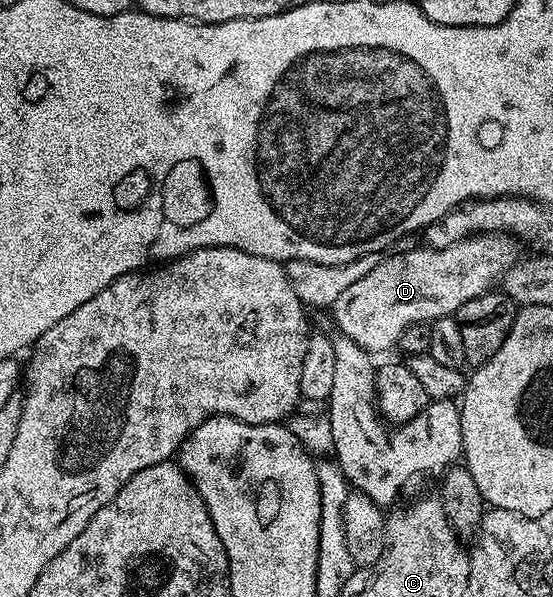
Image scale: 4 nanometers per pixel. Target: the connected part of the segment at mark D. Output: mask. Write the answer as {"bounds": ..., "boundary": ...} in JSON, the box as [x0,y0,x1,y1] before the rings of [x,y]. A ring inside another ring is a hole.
{"bounds":[332,233,520,355],"boundary":[[[479,233],[460,243],[452,243],[452,247],[421,248],[411,247],[405,253],[391,252],[383,256],[381,263],[373,271],[368,271],[364,279],[352,283],[352,287],[348,287],[348,291],[344,291],[344,295],[340,295],[340,299],[336,299],[332,307],[337,332],[348,335],[352,343],[356,343],[371,355],[379,355],[378,353],[384,352],[385,349],[393,350],[404,327],[457,314],[459,307],[468,303],[468,299],[476,299],[481,293],[491,292],[501,282],[502,276],[520,260],[519,242],[508,233]]]}

